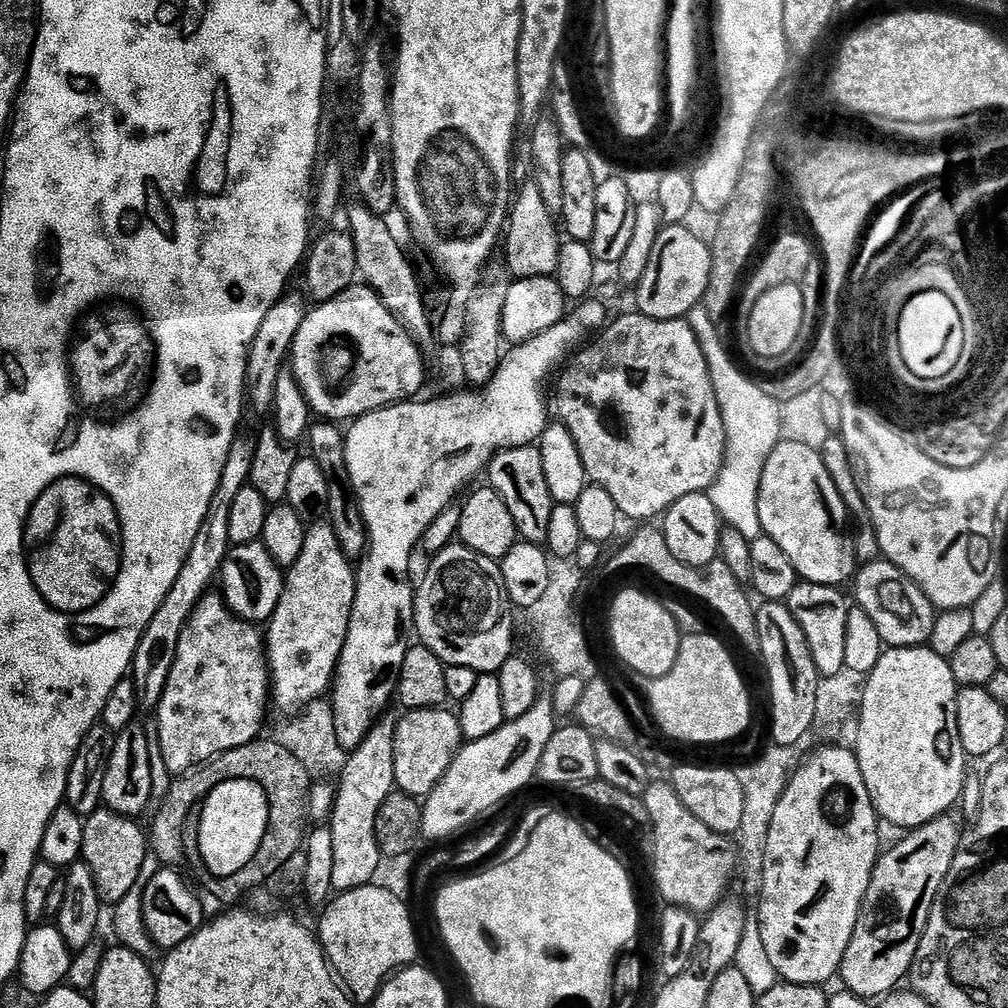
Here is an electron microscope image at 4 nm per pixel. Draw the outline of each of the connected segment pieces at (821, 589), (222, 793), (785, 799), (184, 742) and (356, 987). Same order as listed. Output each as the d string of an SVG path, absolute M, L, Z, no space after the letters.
M798 582L794 590L790 590L787 606L790 614L802 626L802 634L806 634L806 642L810 654L814 658L814 666L821 677L838 674L845 668L846 662L846 626L850 605L839 587L831 584L809 584Z
M253 780L222 782L204 801L199 816L200 856L214 875L227 878L235 874L238 862L255 861L258 846L268 833L268 796L262 786Z
M820 746L791 773L770 821L761 902L763 945L781 981L824 986L831 976L839 973L846 946L850 946L858 922L866 886L870 886L874 866L882 855L880 827L870 790L866 790L851 747Z
M209 594L201 600L196 608L196 612L188 619L187 626L182 630L182 638L178 642L178 654L174 658L174 666L170 670L170 678L166 682L166 690L162 694L158 707L155 709L156 732L158 737L158 756L164 759L166 767L172 774L189 772L191 768L196 768L204 764L207 760L212 760L215 756L221 756L226 750L234 750L238 746L246 746L251 740L257 739L261 735L260 727L264 724L264 711L270 708L270 669L266 659L266 640L255 623L242 620L231 608L228 607L223 595Z
M365 886L339 893L321 911L325 912L318 927L320 945L341 985L357 1005L371 1005L385 980L397 970L417 963L416 924L408 906L386 890Z

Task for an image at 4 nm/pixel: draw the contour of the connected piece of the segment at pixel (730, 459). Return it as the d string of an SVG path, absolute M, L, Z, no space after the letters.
M703 306L690 309L686 319L692 325L694 334L702 346L702 354L708 363L726 434L724 464L720 468L718 478L706 494L710 502L714 502L714 510L718 510L721 521L727 527L738 530L742 538L753 541L762 534L758 518L758 494L762 482L762 470L766 470L770 454L782 443L784 430L782 411L780 412L782 404L771 391L767 392L762 385L755 384L732 361L732 356L728 353L719 330L716 329L719 328L717 321L712 320L710 314L706 314Z

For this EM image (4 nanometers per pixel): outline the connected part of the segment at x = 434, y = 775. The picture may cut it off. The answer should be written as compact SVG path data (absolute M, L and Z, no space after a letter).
M447 707L413 708L405 711L396 722L394 738L394 774L396 788L407 796L426 798L438 786L438 782L450 770L456 753L462 747L464 731L460 729L460 717Z

